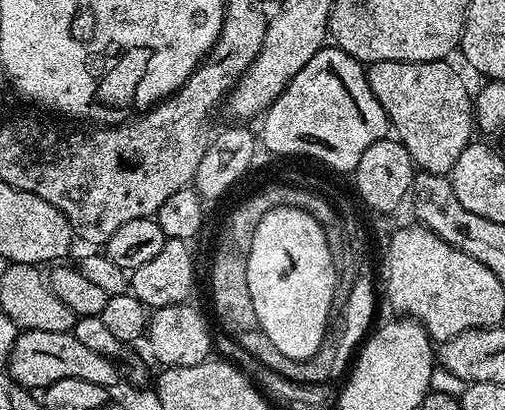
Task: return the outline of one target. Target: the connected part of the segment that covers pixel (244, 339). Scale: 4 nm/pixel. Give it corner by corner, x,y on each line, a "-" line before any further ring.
364,272
357,277
343,312
338,315
337,321
330,327
327,337
324,338
321,348
315,353
314,358
305,362
295,362
291,358
281,356
281,352
277,352
273,348
273,340
269,340
269,336
265,336
265,332
261,329
240,333
237,340
241,344
241,348
245,348
245,352
249,352
249,356
253,356
258,362
265,364
265,368
277,372
291,382
335,384
348,373
361,343
368,337
369,331
372,329
371,321
374,318
375,282
370,278
370,273

